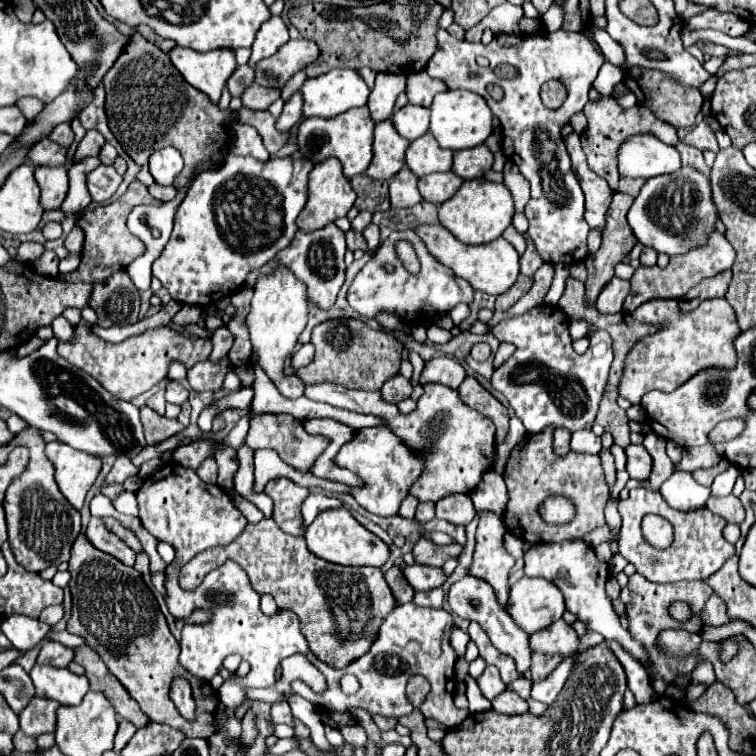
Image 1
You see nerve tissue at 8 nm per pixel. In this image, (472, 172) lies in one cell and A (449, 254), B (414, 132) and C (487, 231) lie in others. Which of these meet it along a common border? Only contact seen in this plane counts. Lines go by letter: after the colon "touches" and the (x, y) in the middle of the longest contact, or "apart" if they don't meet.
A: apart
B: apart
C: touches (472, 179)

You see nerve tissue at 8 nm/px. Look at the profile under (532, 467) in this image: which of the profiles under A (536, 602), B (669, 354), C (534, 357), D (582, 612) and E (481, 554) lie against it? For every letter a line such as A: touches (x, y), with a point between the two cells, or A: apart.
A: apart
B: apart
C: touches (542, 430)
D: touches (558, 542)
E: touches (504, 523)

